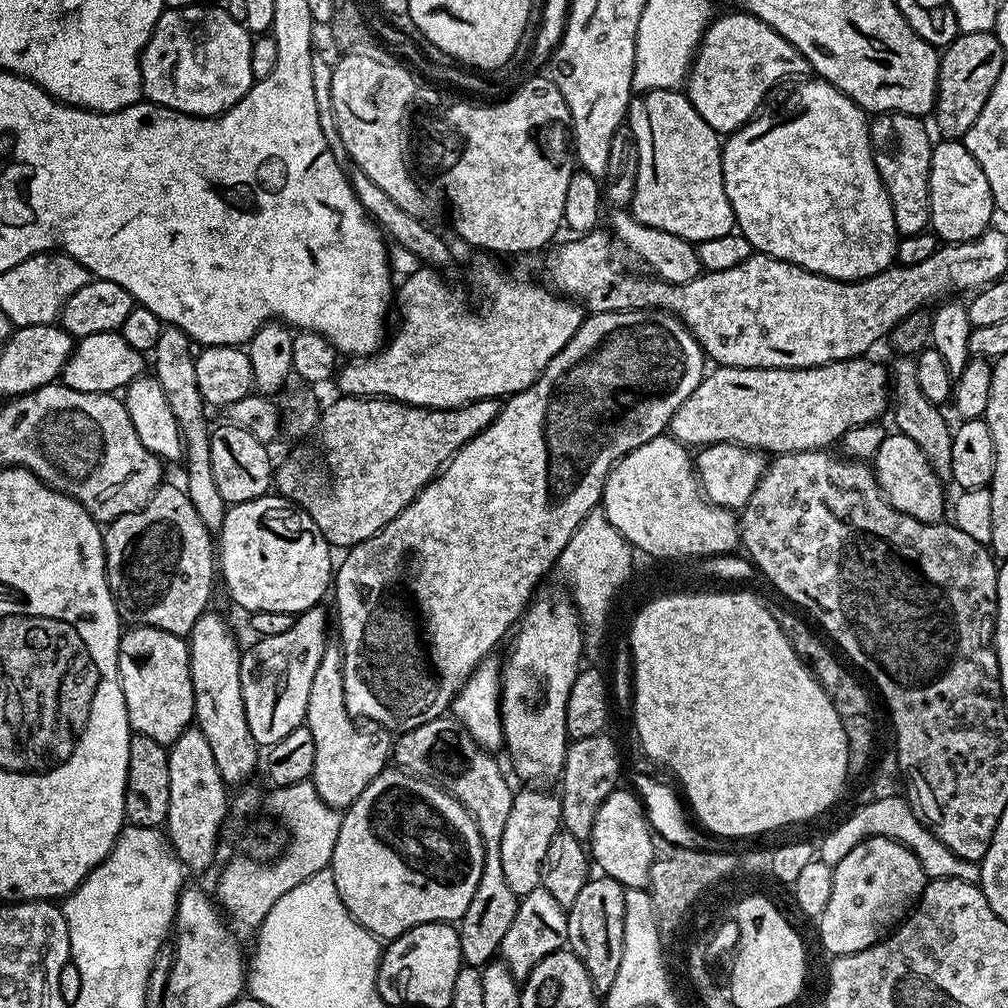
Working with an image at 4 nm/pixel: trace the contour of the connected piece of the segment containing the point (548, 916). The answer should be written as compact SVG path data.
M541 886L520 900L518 910L514 914L514 922L510 922L510 930L506 930L506 938L502 938L500 943L498 956L510 970L512 977L517 982L523 982L534 970L534 966L538 966L538 962L542 962L542 958L561 951L567 942L567 911Z

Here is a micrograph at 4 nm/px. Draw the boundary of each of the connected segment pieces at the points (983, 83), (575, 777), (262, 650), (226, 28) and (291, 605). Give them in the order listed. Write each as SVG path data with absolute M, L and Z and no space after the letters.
M995 31L965 32L957 35L956 39L943 49L934 109L941 137L963 138L966 130L974 126L978 114L982 114L982 106L986 106L986 98L990 98L990 90L994 90L994 82L998 82L998 74L1005 63L1006 54Z
M608 734L573 740L564 756L564 771L558 777L560 784L560 818L563 831L574 834L581 842L592 835L598 806L610 793L617 791L620 780L620 752Z
M293 630L273 636L261 636L255 642L257 644L243 649L240 658L242 702L246 706L246 726L250 726L254 742L257 746L267 746L274 742L282 742L282 738L286 738L290 730L301 727L307 721L310 682L314 682L314 670L318 670L318 662L322 662L326 641L320 632Z
M189 2L185 8L165 7L164 13L158 18L158 22L146 42L144 51L140 54L140 86L143 99L154 104L159 104L161 108L173 108L179 112L184 112L188 116L220 115L220 113L225 112L226 109L234 107L234 105L252 89L254 83L252 75L250 74L250 50L252 49L252 41L253 37L250 35L248 29L244 27L243 23L230 18L230 14L227 13L224 6L211 8L208 4Z
M259 496L250 502L242 502L241 504L233 504L224 513L224 521L218 530L218 576L224 579L224 588L228 591L228 596L240 608L245 608L245 613L261 612L262 610L282 610L283 612L291 612L299 614L307 608L312 608L324 595L328 592L328 583L334 580L334 560L332 564L333 549L330 547L326 537L322 534L322 530L318 530L318 526L314 522L314 518L310 518L307 512L299 506L293 506L288 502L281 502L279 499L272 500L268 496Z

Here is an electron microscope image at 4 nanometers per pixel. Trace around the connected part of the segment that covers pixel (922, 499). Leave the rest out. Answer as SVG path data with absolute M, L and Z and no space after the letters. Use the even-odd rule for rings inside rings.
M897 431L885 435L874 457L874 471L884 496L899 512L910 514L910 518L918 518L918 522L927 524L938 524L945 519L945 485L936 477L930 462L926 462L926 454L918 450L913 440Z

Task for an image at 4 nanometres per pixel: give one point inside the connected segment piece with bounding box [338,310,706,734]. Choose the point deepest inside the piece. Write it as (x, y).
(422, 602)

